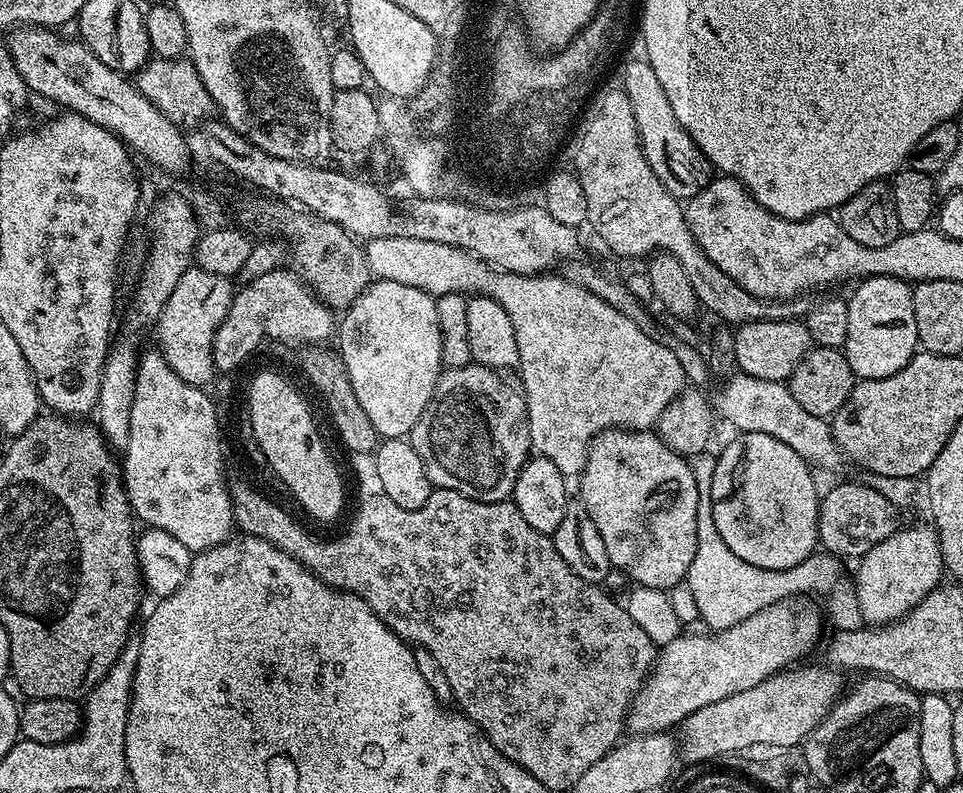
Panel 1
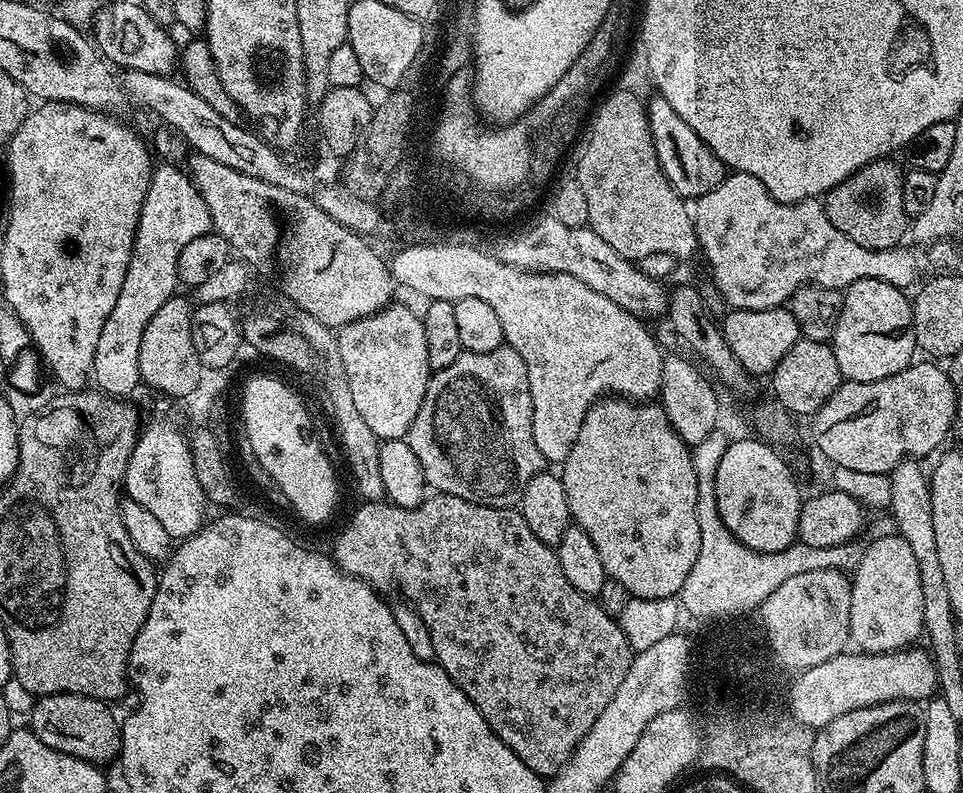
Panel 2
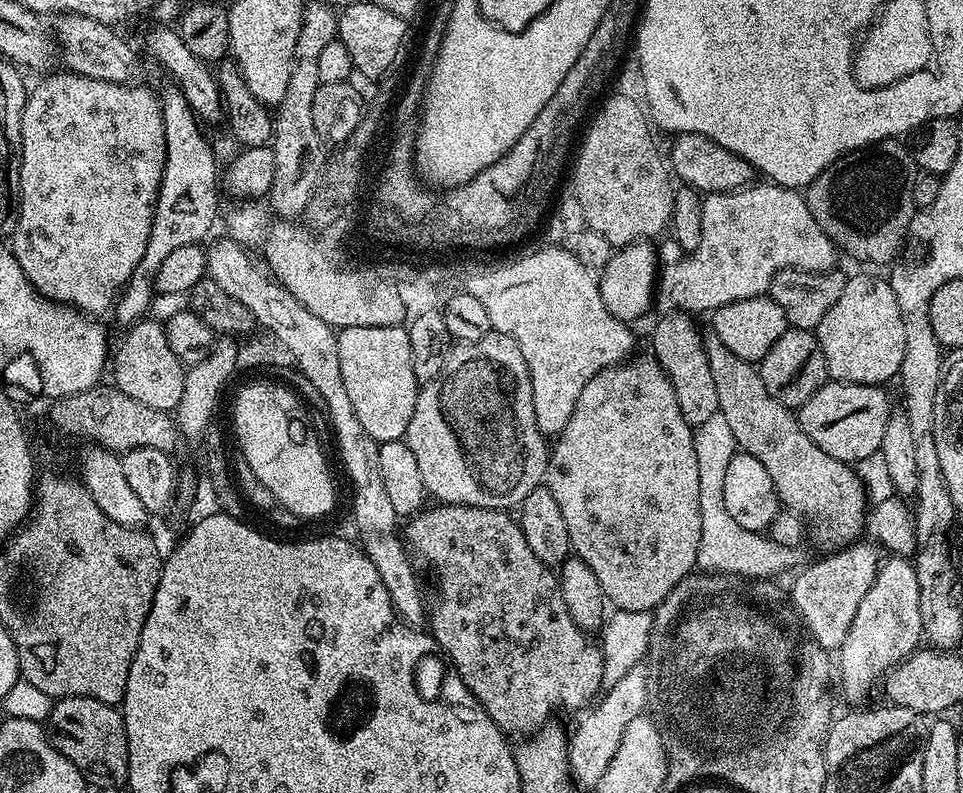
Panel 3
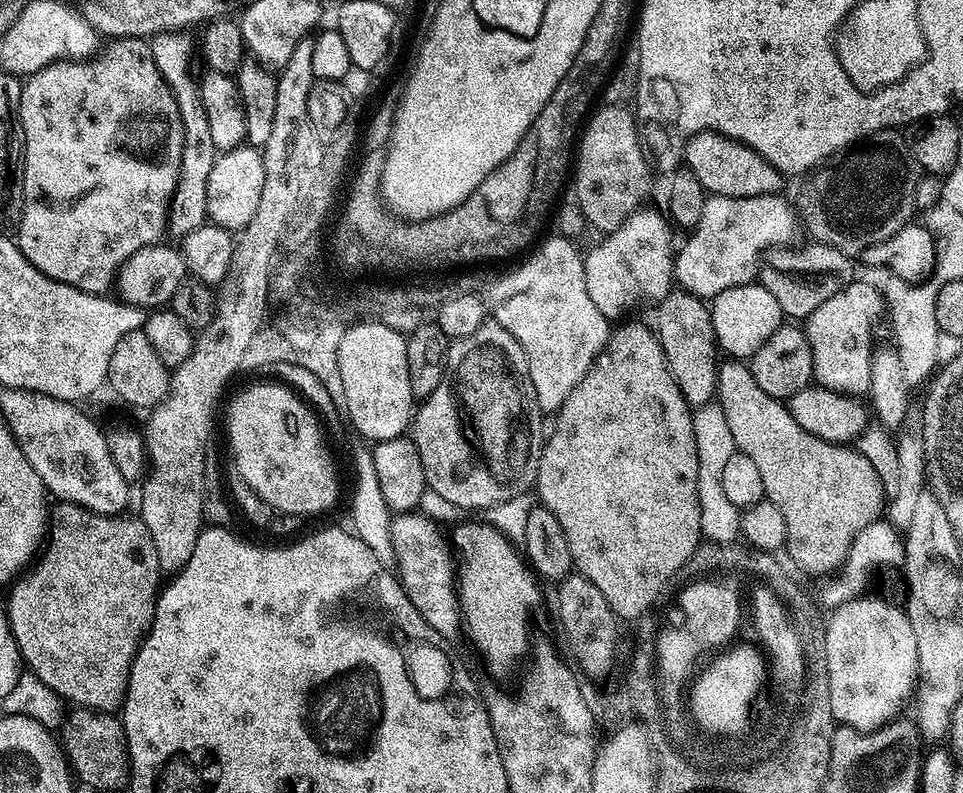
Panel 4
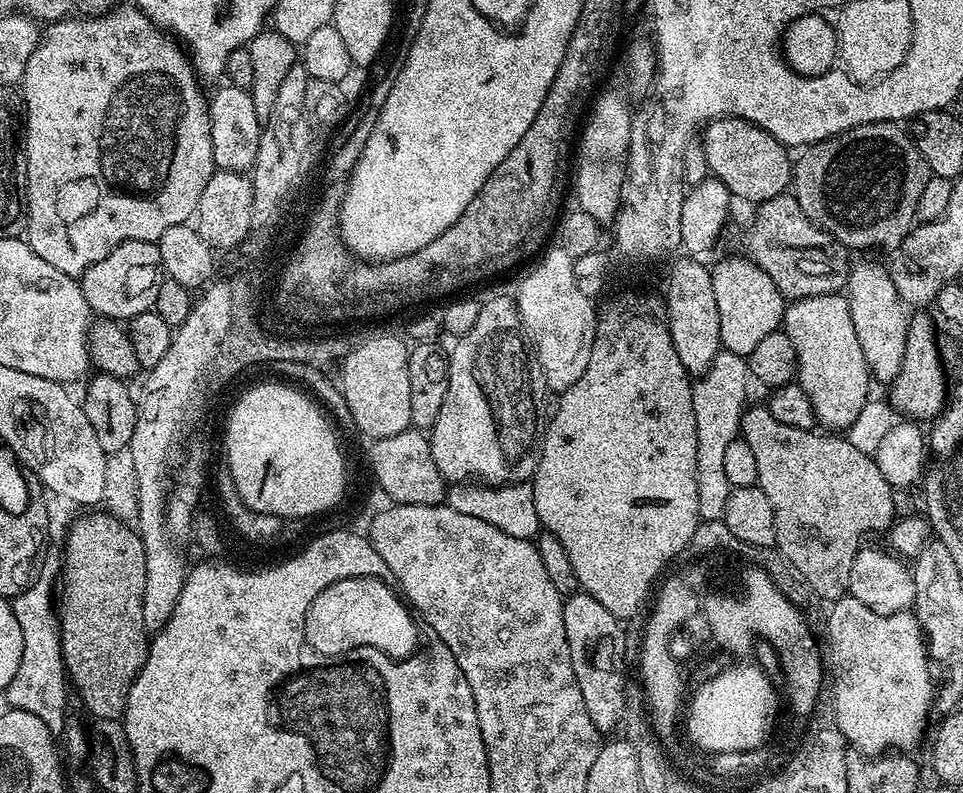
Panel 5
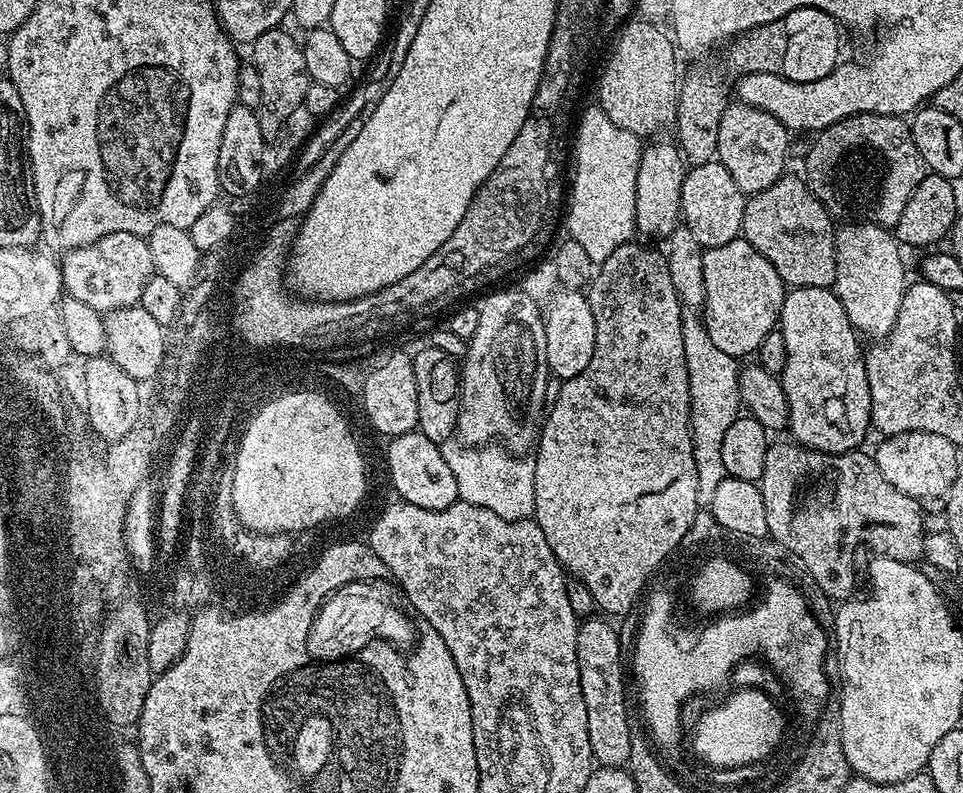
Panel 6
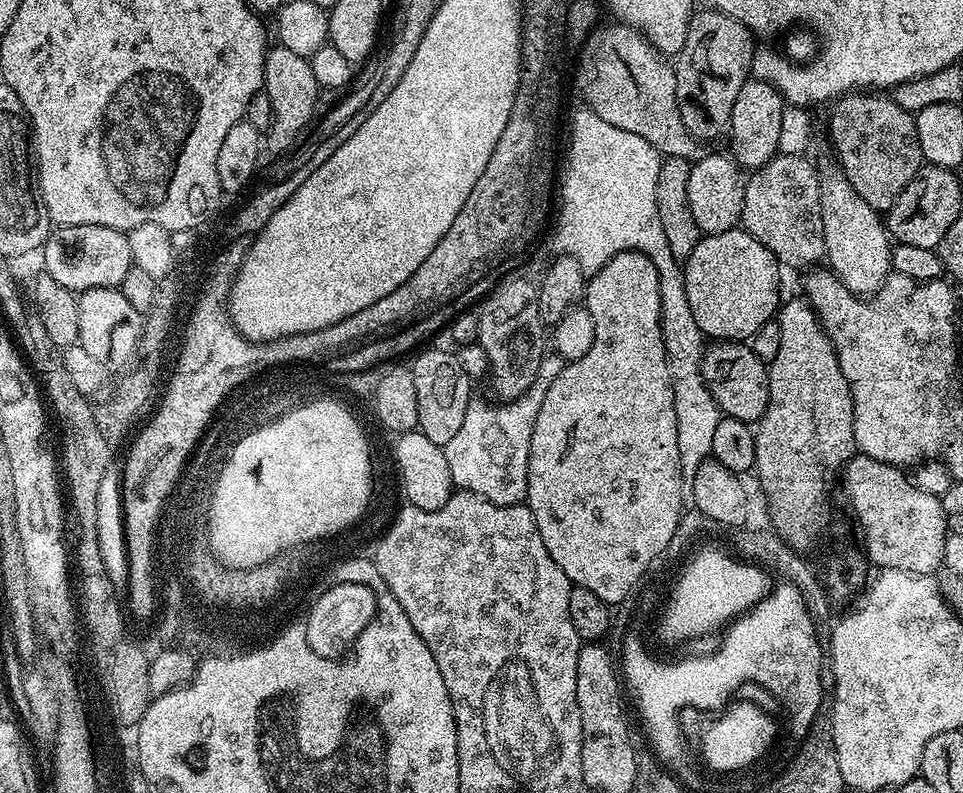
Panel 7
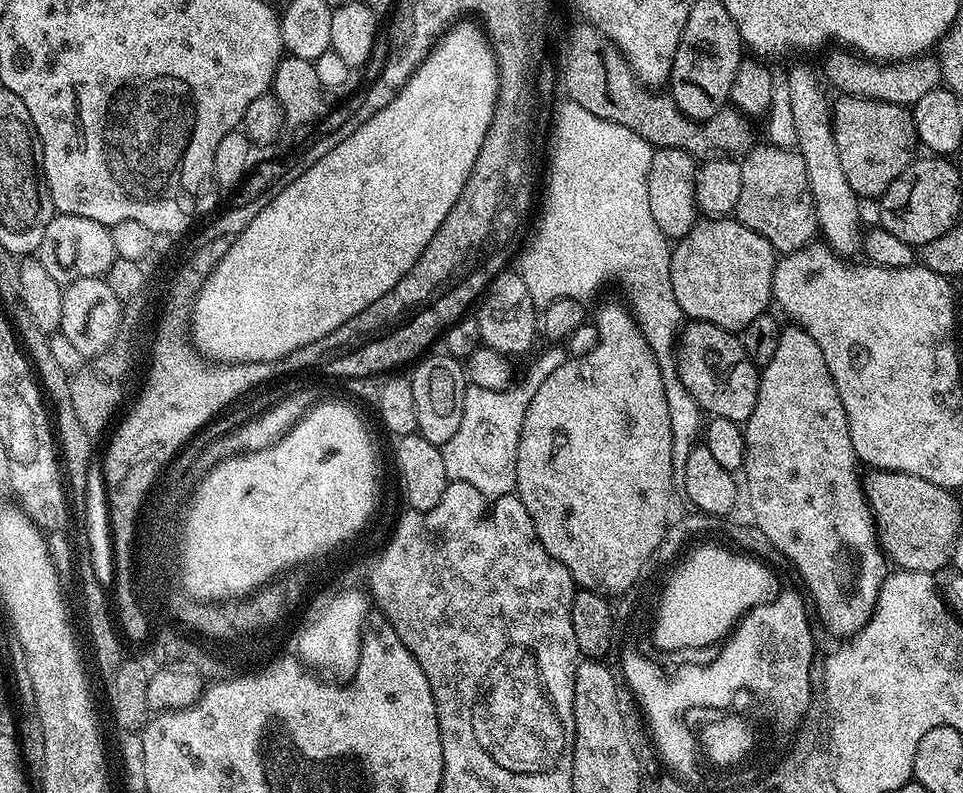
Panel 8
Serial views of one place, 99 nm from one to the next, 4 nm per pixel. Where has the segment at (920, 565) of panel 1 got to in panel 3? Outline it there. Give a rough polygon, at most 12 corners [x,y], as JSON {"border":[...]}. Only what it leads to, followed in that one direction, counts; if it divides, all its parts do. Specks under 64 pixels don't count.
{"border":[[889,555],[838,649],[860,700],[922,644],[911,559]]}

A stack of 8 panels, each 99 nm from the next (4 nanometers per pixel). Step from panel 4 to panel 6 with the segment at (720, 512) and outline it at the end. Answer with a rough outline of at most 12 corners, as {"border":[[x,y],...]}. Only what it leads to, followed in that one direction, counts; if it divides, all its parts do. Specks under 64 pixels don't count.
{"border":[[682,315],[700,504],[726,475],[722,438],[741,415],[737,357]]}

